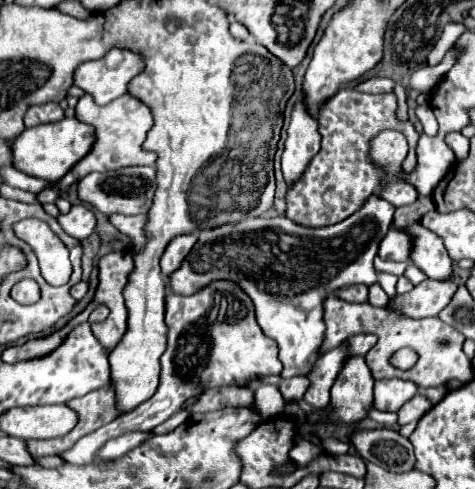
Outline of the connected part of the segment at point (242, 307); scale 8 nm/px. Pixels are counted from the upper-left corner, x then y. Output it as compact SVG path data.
M213 280L191 296L167 294L165 324L169 328L167 350L161 356L161 384L157 392L135 410L121 414L117 420L79 438L73 448L61 454L67 464L91 464L107 440L125 432L153 430L157 424L173 416L183 400L199 394L201 390L223 384L253 384L257 376L281 374L283 370L283 364L277 358L277 342L263 334L257 324L251 298L233 280Z

